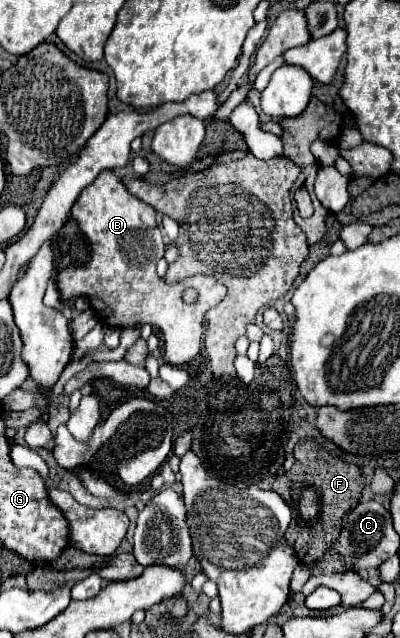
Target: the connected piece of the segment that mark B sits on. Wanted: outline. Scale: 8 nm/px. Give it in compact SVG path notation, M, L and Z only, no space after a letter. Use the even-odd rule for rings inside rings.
M102 172L90 186L82 190L72 206L74 220L92 244L92 258L84 268L66 268L56 276L56 284L64 300L86 294L90 296L92 308L102 316L102 304L106 304L112 314L106 318L110 326L128 328L150 324L164 332L164 358L172 366L182 366L194 360L202 346L204 334L204 312L208 302L202 298L198 304L186 304L180 292L188 288L200 290L204 284L222 286L218 280L184 280L182 284L168 286L156 274L156 262L162 258L164 238L158 230L156 212L152 206L134 198L122 180L114 172ZM148 250L148 252L146 252Z

